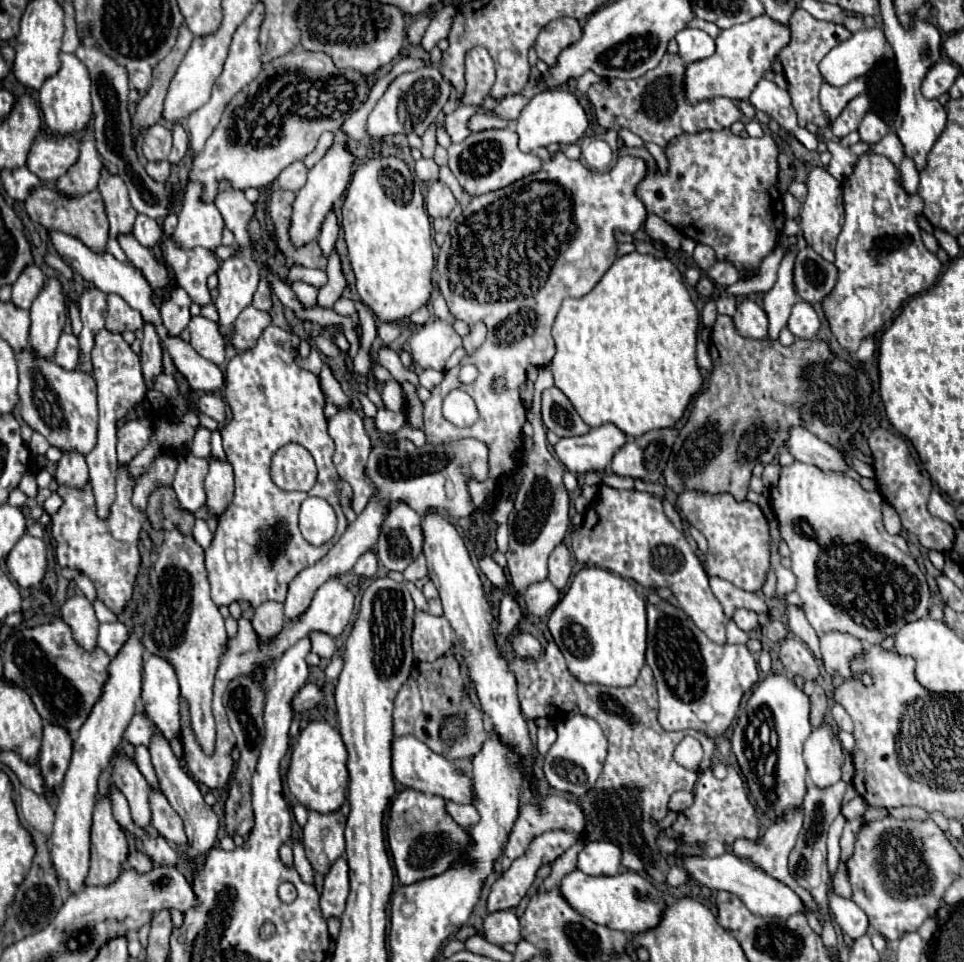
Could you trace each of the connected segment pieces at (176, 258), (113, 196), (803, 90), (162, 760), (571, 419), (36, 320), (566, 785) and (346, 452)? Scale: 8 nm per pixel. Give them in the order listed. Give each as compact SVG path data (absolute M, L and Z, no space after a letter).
M171 238L161 242L161 254L163 262L173 272L177 284L189 294L189 298L199 306L209 304L211 296L205 282L207 276L215 274L219 268L215 254L207 252L207 248L179 248Z
M103 168L99 180L99 192L105 202L105 212L111 224L111 236L115 238L117 234L131 232L137 212L129 202L127 186L123 184L123 180L117 174L111 174L107 168Z
M797 8L793 12L789 24L791 24L791 44L781 50L779 60L783 64L783 74L789 82L789 94L791 94L791 100L793 100L793 108L797 110L801 126L805 126L807 122L813 122L813 124L825 128L827 120L823 118L823 112L821 112L821 106L819 106L819 88L821 88L823 80L821 80L821 74L817 70L817 64L825 58L825 54L831 48L845 42L851 36L851 32L847 28L843 28L841 24L815 20L809 12L805 12L801 8Z
M153 734L151 736L151 742L149 742L149 752L151 752L151 762L155 766L155 772L157 772L157 778L159 778L159 786L163 790L163 794L167 796L169 804L175 808L175 812L183 818L183 824L185 824L185 832L187 832L187 838L189 838L189 854L191 856L201 856L205 854L217 840L217 830L219 830L219 822L221 822L221 816L215 814L215 810L205 804L203 800L203 794L201 790L193 784L193 780L181 770L169 742L161 736L161 734Z
M549 388L543 392L541 418L545 428L553 430L557 436L581 436L589 432L589 426L581 420L573 404L559 388Z
M49 278L31 306L29 344L43 358L53 358L57 340L65 326L65 294L57 278Z
M573 716L557 726L557 742L545 756L543 772L547 782L555 790L569 792L573 796L585 796L593 788L597 776L601 774L605 756L607 756L607 738L599 728L599 724L587 716Z
M351 404L347 408L339 408L339 412L333 418L329 418L327 424L329 424L329 436L335 442L333 464L335 464L337 472L339 472L339 476L341 476L341 480L349 482L351 488L353 488L353 504L351 504L351 508L355 512L361 512L369 504L371 496L375 496L375 484L371 484L371 476L367 476L367 466L365 466L367 458L371 454L371 440L369 440L369 436L365 432L363 418L359 416L359 412Z

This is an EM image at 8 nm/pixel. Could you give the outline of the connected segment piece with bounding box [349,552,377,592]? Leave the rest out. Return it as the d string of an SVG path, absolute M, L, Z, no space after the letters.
M365 552L359 560L357 560L357 564L353 566L353 572L359 576L359 584L357 586L351 586L349 584L349 588L353 590L353 592L357 592L357 590L361 590L361 586L367 582L367 580L371 580L375 574L377 574L377 556L375 556L375 552Z

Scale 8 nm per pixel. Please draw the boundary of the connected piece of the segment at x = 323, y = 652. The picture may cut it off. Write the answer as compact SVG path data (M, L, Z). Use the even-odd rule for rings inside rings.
M311 632L311 644L313 644L313 652L315 654L319 654L321 658L325 658L325 660L329 660L331 656L333 656L333 652L335 652L335 642L333 642L333 638L331 636L327 636L327 634L323 634L323 632Z

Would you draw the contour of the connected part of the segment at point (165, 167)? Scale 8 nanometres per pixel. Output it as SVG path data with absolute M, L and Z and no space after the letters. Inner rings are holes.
M159 160L159 162L147 162L147 174L153 178L153 180L159 180L159 182L165 182L169 178L169 162L167 160Z

